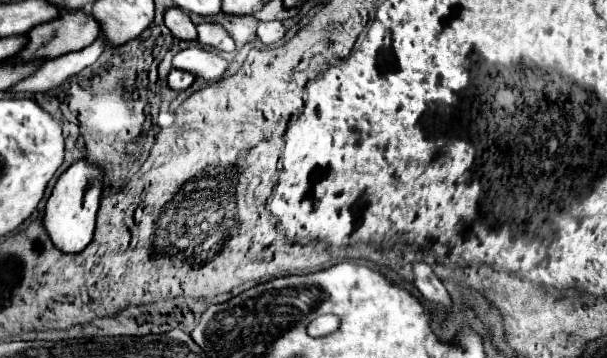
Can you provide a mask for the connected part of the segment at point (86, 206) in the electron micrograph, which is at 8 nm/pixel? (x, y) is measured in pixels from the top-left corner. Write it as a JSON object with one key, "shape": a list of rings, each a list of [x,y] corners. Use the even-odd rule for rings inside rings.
{"shape":[[[86,157],[72,163],[58,177],[58,181],[52,189],[52,195],[46,201],[46,211],[44,211],[46,231],[58,249],[62,249],[66,253],[78,253],[92,241],[100,195],[102,195],[102,169],[96,163],[90,163]],[[88,179],[92,181],[90,187],[86,187]]]}

